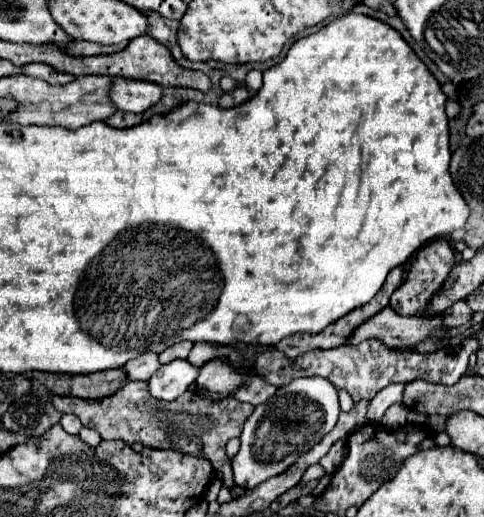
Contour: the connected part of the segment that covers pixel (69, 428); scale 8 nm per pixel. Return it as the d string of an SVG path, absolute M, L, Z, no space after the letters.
M65 414L65 416L61 418L61 426L63 426L63 430L69 432L69 434L79 434L79 430L83 428L83 424L77 420L77 416L71 416L71 414Z

